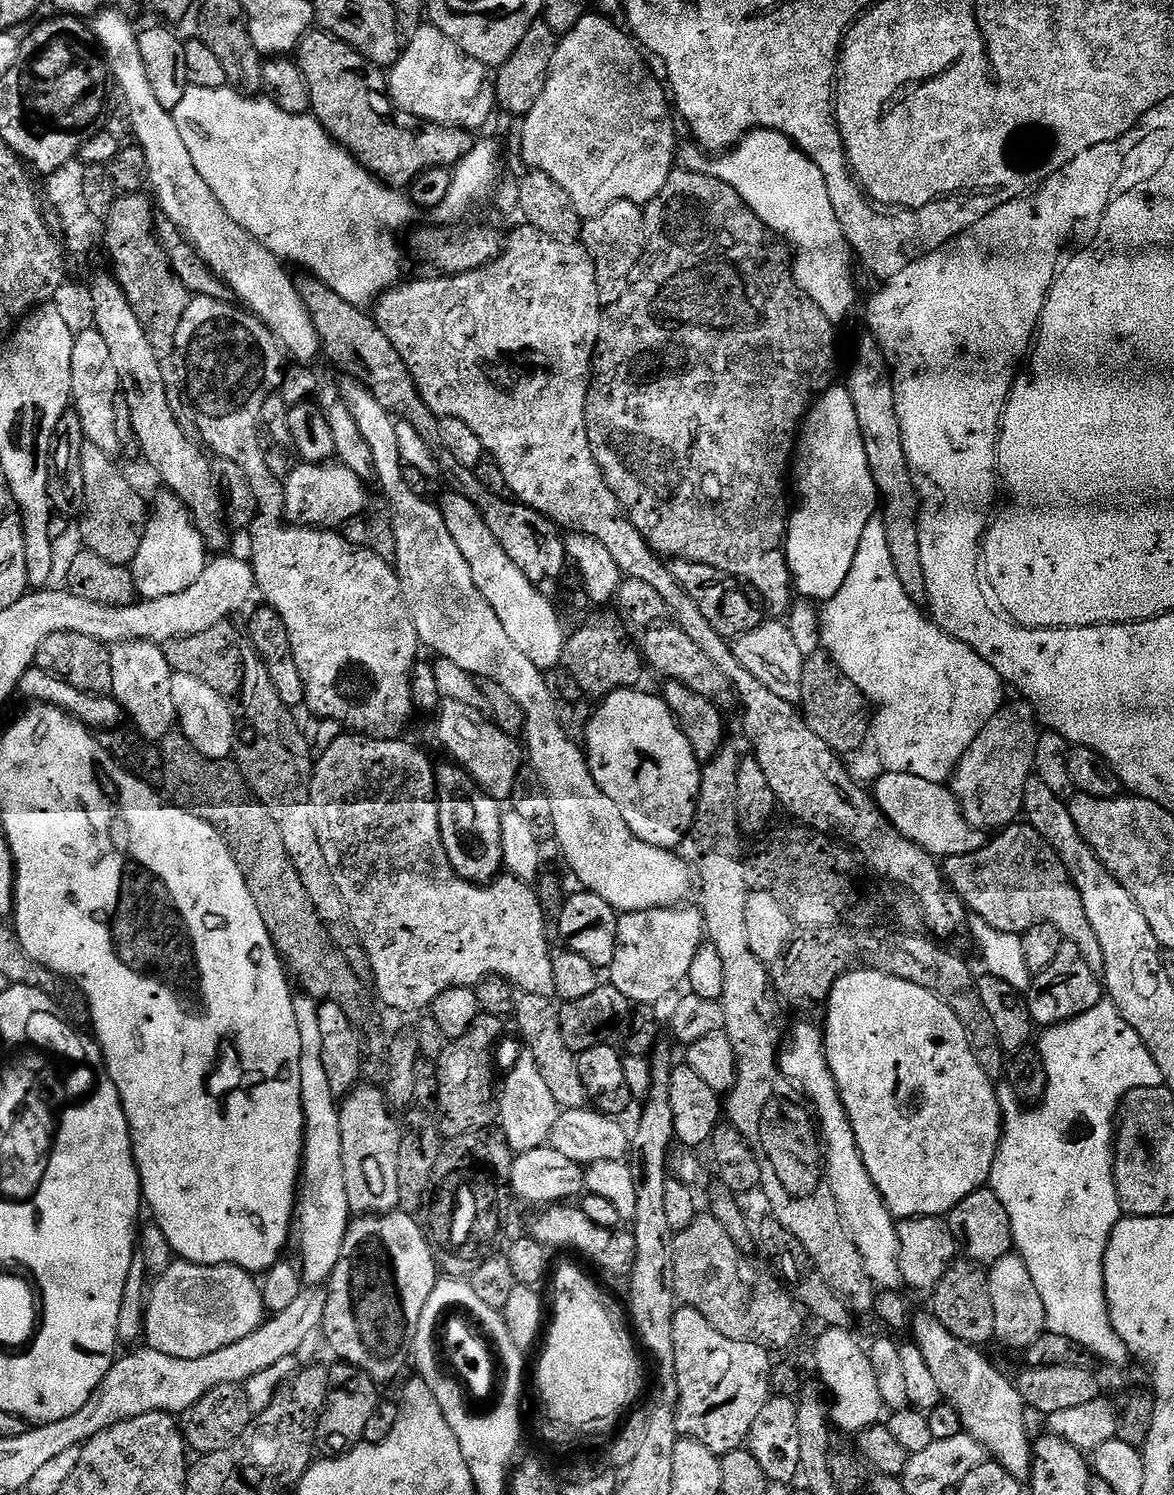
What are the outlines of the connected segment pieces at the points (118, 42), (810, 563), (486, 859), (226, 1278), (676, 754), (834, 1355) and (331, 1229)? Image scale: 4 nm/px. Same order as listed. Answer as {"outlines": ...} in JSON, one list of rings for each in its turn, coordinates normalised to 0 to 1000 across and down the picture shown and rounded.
{"outlines":[[[[88,7],[81,9],[77,18],[80,22],[81,29],[87,35],[93,49],[102,56],[102,59],[106,61],[107,66],[112,69],[112,84],[116,87],[115,96],[122,100],[126,106],[126,116],[128,118],[129,128],[133,128],[131,130],[132,136],[140,141],[140,144],[167,165],[167,169],[170,171],[170,174],[184,185],[188,185],[193,189],[198,192],[198,195],[202,198],[200,200],[215,211],[219,211],[227,219],[229,219],[240,231],[241,235],[246,239],[249,238],[252,242],[266,242],[270,237],[274,235],[274,228],[273,224],[269,223],[267,215],[259,204],[259,200],[256,198],[256,194],[251,187],[245,185],[246,180],[240,176],[239,172],[233,171],[223,162],[220,162],[186,135],[186,132],[175,124],[172,116],[165,111],[165,106],[162,106],[162,100],[158,100],[158,95],[155,95],[155,90],[152,90],[152,84],[148,82],[146,75],[135,69],[135,66],[131,66],[131,60],[128,58],[128,52],[124,52],[124,44],[121,44],[121,36],[118,36],[118,21],[112,19],[111,14],[106,11],[106,9],[102,7]]],[[[710,258],[703,261],[692,274],[688,275],[687,278],[685,279],[683,288],[680,292],[680,313],[681,310],[681,340],[675,342],[671,346],[671,361],[668,363],[668,368],[671,371],[671,380],[675,382],[675,390],[677,395],[681,396],[682,399],[687,400],[689,402],[704,403],[711,401],[713,397],[717,395],[719,391],[725,384],[727,379],[728,371],[731,371],[732,363],[734,363],[735,355],[738,355],[739,351],[741,349],[743,345],[747,344],[748,342],[748,330],[746,328],[746,322],[743,319],[743,312],[739,308],[739,304],[738,302],[738,296],[734,292],[734,285],[731,282],[731,274],[727,273],[727,266],[724,264],[721,258]]],[[[381,510],[371,514],[375,536],[375,557],[385,581],[401,591],[418,591],[429,579],[428,545],[427,536],[416,532],[396,514]]],[[[148,844],[140,854],[132,857],[129,868],[124,870],[122,893],[126,893],[125,901],[148,908],[161,910],[182,906],[189,900],[196,900],[216,892],[227,883],[227,874],[219,854],[202,845],[187,845],[184,848],[171,848],[159,844]]],[[[531,460],[526,463],[521,463],[520,465],[514,466],[510,469],[511,474],[508,474],[503,477],[503,481],[499,484],[499,488],[501,488],[501,498],[499,497],[501,514],[504,516],[504,520],[511,528],[526,538],[533,553],[537,553],[537,555],[543,561],[558,567],[576,569],[578,568],[578,565],[585,561],[586,556],[591,554],[595,548],[595,538],[598,535],[598,511],[597,509],[593,509],[595,508],[595,504],[590,500],[589,496],[586,495],[584,491],[579,488],[579,484],[576,482],[575,478],[569,474],[566,468],[561,465],[555,466],[552,463],[545,462],[542,460]]],[[[704,888],[702,891],[695,899],[695,912],[710,936],[707,940],[707,948],[714,957],[729,961],[741,953],[749,952],[750,946],[753,944],[746,918],[739,902],[734,902],[723,889]]],[[[256,684],[257,692],[257,736],[259,737],[259,777],[257,794],[254,800],[254,821],[257,856],[262,860],[276,860],[291,841],[291,831],[295,831],[296,819],[302,815],[295,797],[295,780],[291,777],[290,739],[281,729],[274,705],[274,689],[272,684]]]]}

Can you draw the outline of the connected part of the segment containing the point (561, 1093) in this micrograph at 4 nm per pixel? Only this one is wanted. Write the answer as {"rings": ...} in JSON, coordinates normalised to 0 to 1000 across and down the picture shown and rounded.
{"rings":[[[443,664],[440,667],[440,685],[446,695],[445,700],[455,708],[462,721],[465,721],[465,725],[468,726],[474,738],[480,742],[498,740],[502,738],[501,730],[492,716],[491,704],[487,704],[486,700],[482,700],[482,694],[479,694],[478,672],[471,667],[451,664]]]}

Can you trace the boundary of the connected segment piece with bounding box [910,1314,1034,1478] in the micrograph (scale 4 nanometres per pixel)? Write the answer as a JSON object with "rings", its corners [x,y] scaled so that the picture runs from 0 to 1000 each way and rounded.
{"rings":[[[781,880],[775,889],[776,893],[780,893],[779,901],[784,902],[785,908],[789,908],[789,914],[792,914],[792,919],[799,927],[802,934],[816,943],[816,948],[819,948],[819,954],[824,960],[830,961],[839,970],[843,972],[844,976],[853,979],[860,987],[866,989],[876,989],[879,987],[881,977],[881,963],[876,961],[876,950],[872,948],[874,938],[870,933],[870,929],[862,926],[840,908],[830,899],[825,899],[818,896],[807,889],[807,886],[796,880]]]}

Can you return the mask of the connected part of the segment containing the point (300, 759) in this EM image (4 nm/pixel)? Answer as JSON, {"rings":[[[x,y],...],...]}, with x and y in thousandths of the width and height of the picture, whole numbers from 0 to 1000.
{"rings":[[[192,416],[172,424],[165,424],[159,425],[157,428],[149,429],[142,434],[141,438],[151,450],[158,449],[160,454],[178,458],[198,472],[198,479],[201,482],[199,510],[204,512],[208,522],[214,527],[215,530],[230,542],[233,550],[237,550],[237,555],[240,555],[244,569],[247,571],[249,578],[252,581],[256,589],[270,611],[277,616],[290,615],[292,616],[295,613],[293,599],[290,597],[290,593],[286,592],[284,579],[278,577],[278,571],[273,565],[274,557],[271,553],[271,546],[270,544],[269,546],[266,544],[265,540],[266,535],[267,538],[267,528],[266,526],[267,503],[266,506],[258,488],[252,485],[252,482],[249,480],[250,474],[243,471],[237,464],[228,450],[228,446],[221,441],[221,438],[218,437],[215,429],[205,421],[204,423],[198,416]]]}

